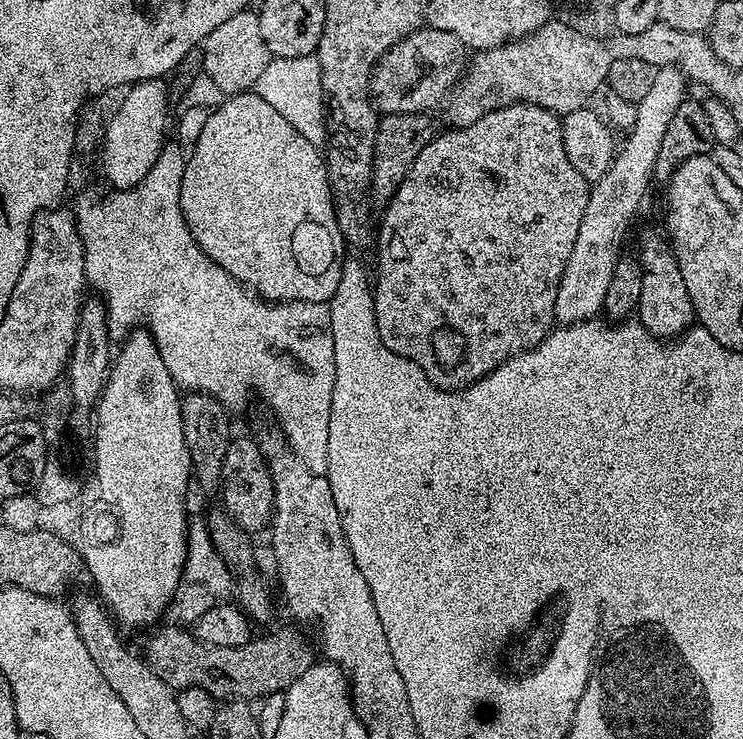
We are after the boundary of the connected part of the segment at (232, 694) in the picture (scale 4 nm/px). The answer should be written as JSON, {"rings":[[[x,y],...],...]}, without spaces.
{"rings":[[[164,627],[147,633],[149,636],[144,644],[142,659],[173,690],[201,688],[218,702],[260,702],[275,692],[285,693],[291,684],[302,678],[302,674],[306,674],[306,670],[310,670],[314,662],[311,646],[292,628],[272,632],[269,636],[257,635],[242,646],[210,646],[183,627]]]}

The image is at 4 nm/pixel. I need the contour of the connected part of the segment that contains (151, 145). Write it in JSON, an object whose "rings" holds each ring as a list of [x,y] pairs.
{"rings":[[[141,80],[131,85],[116,112],[113,116],[111,113],[107,121],[105,139],[100,147],[101,173],[119,187],[130,189],[137,185],[153,168],[166,142],[163,131],[170,102],[168,106],[169,93],[162,85],[160,80]]]}

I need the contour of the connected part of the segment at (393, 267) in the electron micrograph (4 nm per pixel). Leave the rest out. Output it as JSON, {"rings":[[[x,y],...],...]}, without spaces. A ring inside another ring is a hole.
{"rings":[[[514,104],[508,105],[502,109],[496,109],[492,113],[486,114],[484,117],[478,119],[473,125],[468,125],[465,128],[453,127],[450,132],[444,132],[441,134],[433,135],[432,141],[421,150],[418,154],[418,158],[414,158],[414,166],[410,166],[410,170],[406,174],[406,178],[398,186],[398,190],[395,195],[390,199],[392,201],[391,211],[388,212],[387,224],[384,224],[384,244],[383,244],[383,259],[380,265],[381,275],[374,279],[374,298],[377,301],[377,308],[379,313],[376,315],[376,329],[378,334],[382,338],[384,345],[388,347],[394,354],[398,354],[402,358],[406,358],[410,362],[414,362],[419,368],[426,374],[426,378],[432,383],[435,388],[443,388],[445,392],[458,392],[461,388],[468,388],[474,382],[478,382],[483,376],[488,376],[494,371],[500,364],[504,364],[512,356],[517,356],[523,352],[529,352],[534,346],[538,346],[548,336],[549,332],[554,327],[554,321],[556,315],[554,314],[554,298],[558,298],[558,282],[562,282],[562,270],[566,270],[566,262],[570,258],[570,250],[574,250],[574,242],[578,239],[578,226],[582,226],[582,214],[586,214],[586,202],[588,201],[588,194],[590,191],[589,181],[582,178],[582,174],[578,174],[578,170],[574,170],[574,166],[570,166],[570,162],[566,158],[566,152],[564,150],[564,143],[562,142],[562,126],[560,125],[561,117],[552,113],[548,109],[540,108],[538,105],[532,104]],[[500,140],[500,146],[508,146],[508,148],[524,148],[524,152],[488,152],[486,146],[494,144]],[[490,166],[494,172],[498,172],[496,180],[490,184],[490,186],[478,186],[478,180],[476,180],[476,168],[484,168]],[[526,174],[534,174],[536,176],[542,176],[544,182],[538,182],[538,188],[530,190],[530,196],[528,196],[528,190],[526,190]]]}

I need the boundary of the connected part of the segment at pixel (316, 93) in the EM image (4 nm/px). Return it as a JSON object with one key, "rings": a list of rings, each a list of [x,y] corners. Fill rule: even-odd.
{"rings":[[[313,55],[290,59],[273,57],[252,90],[264,102],[274,107],[311,145],[320,148],[327,143],[326,105],[321,88],[321,70]]]}

